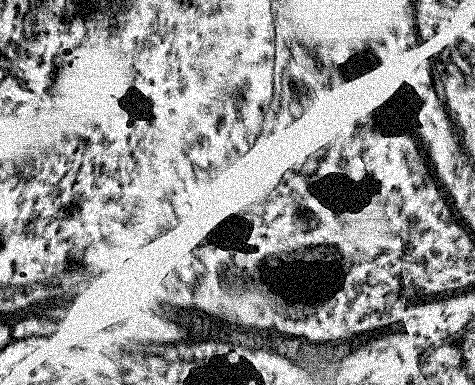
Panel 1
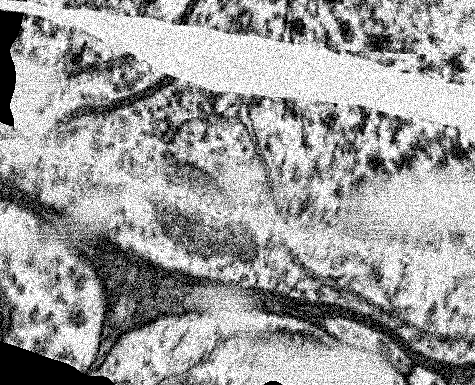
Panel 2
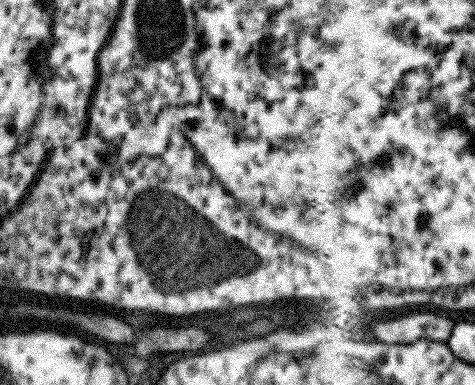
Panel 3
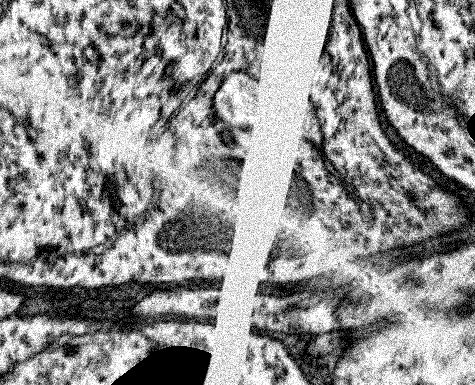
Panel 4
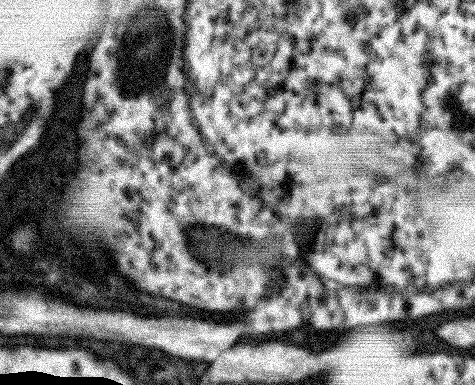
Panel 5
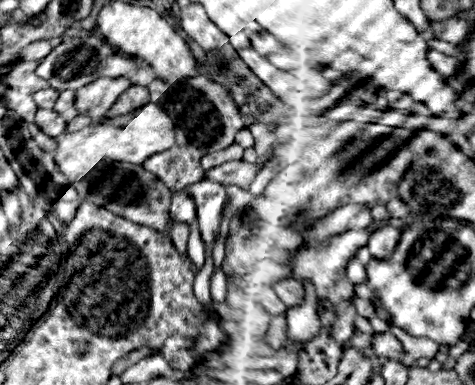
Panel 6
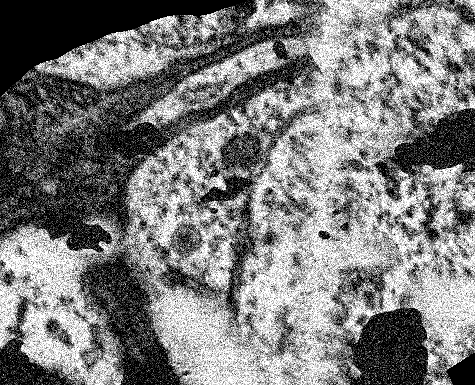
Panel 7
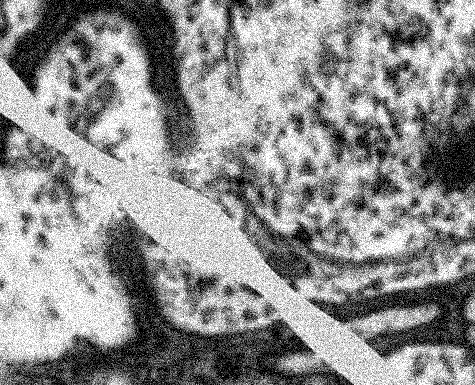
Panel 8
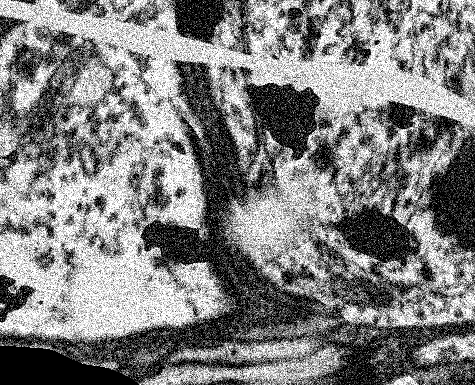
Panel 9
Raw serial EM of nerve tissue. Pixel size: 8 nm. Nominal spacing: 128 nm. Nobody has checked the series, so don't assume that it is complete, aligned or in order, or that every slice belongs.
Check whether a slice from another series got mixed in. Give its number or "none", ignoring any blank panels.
6

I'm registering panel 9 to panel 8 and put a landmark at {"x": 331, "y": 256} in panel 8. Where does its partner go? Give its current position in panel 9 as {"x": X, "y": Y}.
{"x": 377, "y": 284}

